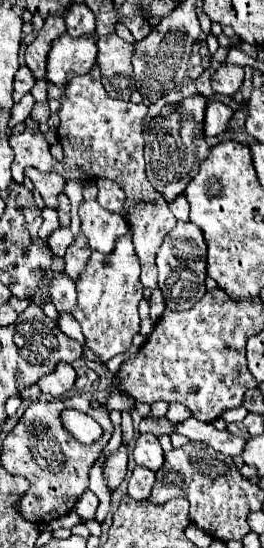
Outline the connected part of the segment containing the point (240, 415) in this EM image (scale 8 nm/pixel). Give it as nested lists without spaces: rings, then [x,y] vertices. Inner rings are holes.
[[[239,406],[239,408],[231,408],[231,410],[225,410],[225,412],[221,414],[221,418],[223,418],[225,422],[241,422],[245,416],[247,416],[247,410],[245,410],[243,406]]]

